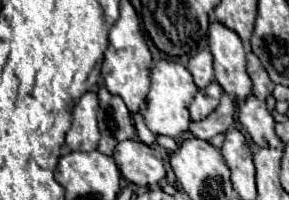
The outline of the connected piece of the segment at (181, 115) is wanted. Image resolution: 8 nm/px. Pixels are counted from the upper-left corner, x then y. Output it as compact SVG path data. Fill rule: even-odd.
M157 60L155 66L149 70L151 76L151 88L145 100L145 110L143 110L143 118L145 118L145 126L153 132L153 134L163 134L163 136L179 136L181 132L187 132L189 126L189 110L187 106L191 104L197 86L189 74L189 70L185 66L179 66L177 62L167 62L167 60Z

